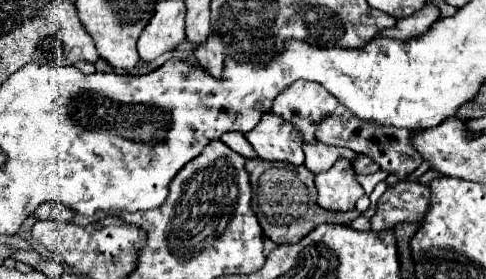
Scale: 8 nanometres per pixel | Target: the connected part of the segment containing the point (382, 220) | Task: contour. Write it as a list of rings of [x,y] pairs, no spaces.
[[[419,181],[395,183],[377,201],[375,215],[371,217],[371,231],[391,229],[397,223],[417,223],[423,219],[429,203],[429,189]]]

